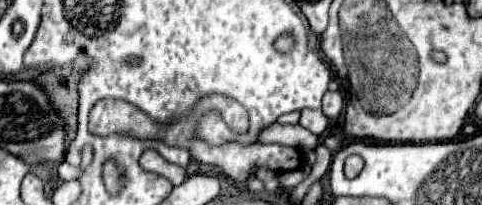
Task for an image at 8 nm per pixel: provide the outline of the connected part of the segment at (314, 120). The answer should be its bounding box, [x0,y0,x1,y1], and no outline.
[301,110,327,136]

